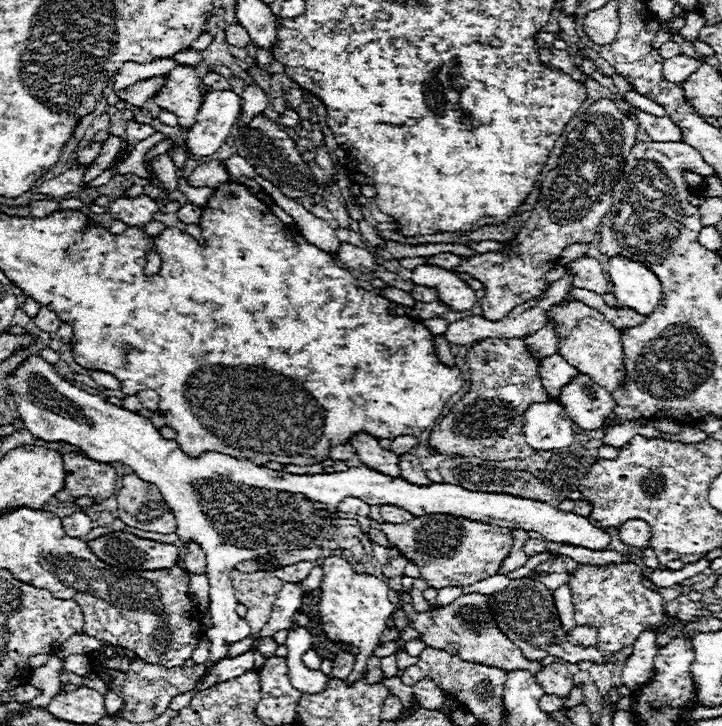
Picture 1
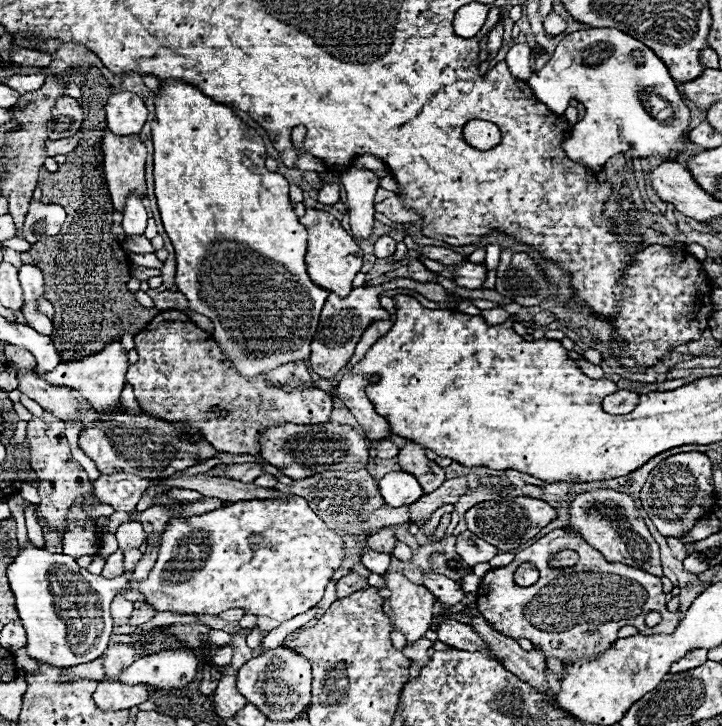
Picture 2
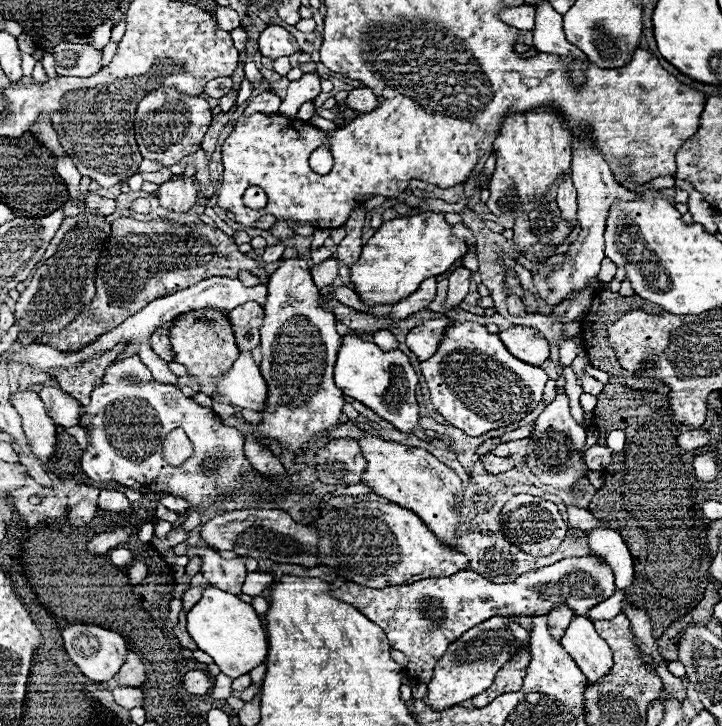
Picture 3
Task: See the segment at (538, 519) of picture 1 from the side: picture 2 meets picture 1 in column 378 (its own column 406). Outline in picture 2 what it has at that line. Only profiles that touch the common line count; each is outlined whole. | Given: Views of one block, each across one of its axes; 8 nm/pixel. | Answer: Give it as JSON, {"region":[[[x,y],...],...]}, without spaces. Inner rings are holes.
{"region":[[[398,470],[386,474],[380,480],[380,494],[388,506],[398,508],[416,502],[424,492],[412,474]]]}

